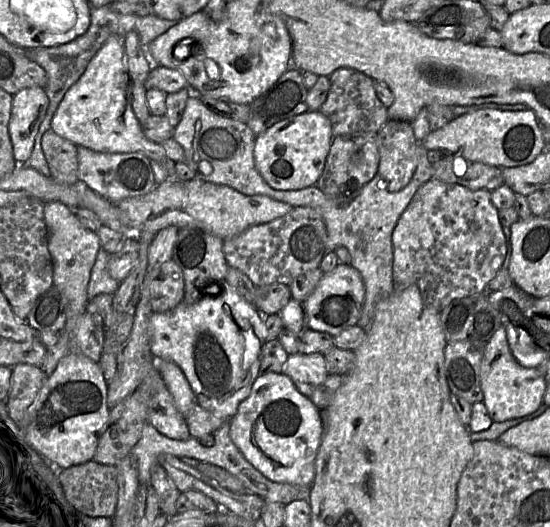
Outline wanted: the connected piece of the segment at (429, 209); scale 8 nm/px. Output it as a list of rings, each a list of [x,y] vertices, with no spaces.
[[[431,179],[424,183],[414,194],[409,205],[401,215],[392,234],[393,244],[393,283],[394,291],[405,289],[410,285],[416,285],[425,303],[441,312],[453,301],[471,297],[487,291],[489,282],[494,279],[507,254],[507,245],[502,226],[498,217],[498,210],[491,201],[491,192],[486,189],[471,190],[456,183],[446,183]]]

